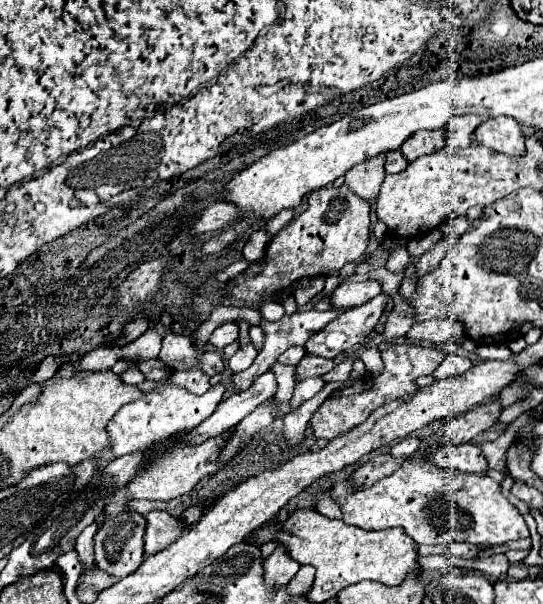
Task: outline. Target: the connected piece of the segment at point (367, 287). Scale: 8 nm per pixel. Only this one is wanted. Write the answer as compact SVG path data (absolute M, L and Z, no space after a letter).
M376 279L358 281L358 283L342 283L330 297L332 307L358 307L376 297L382 291L382 283Z

